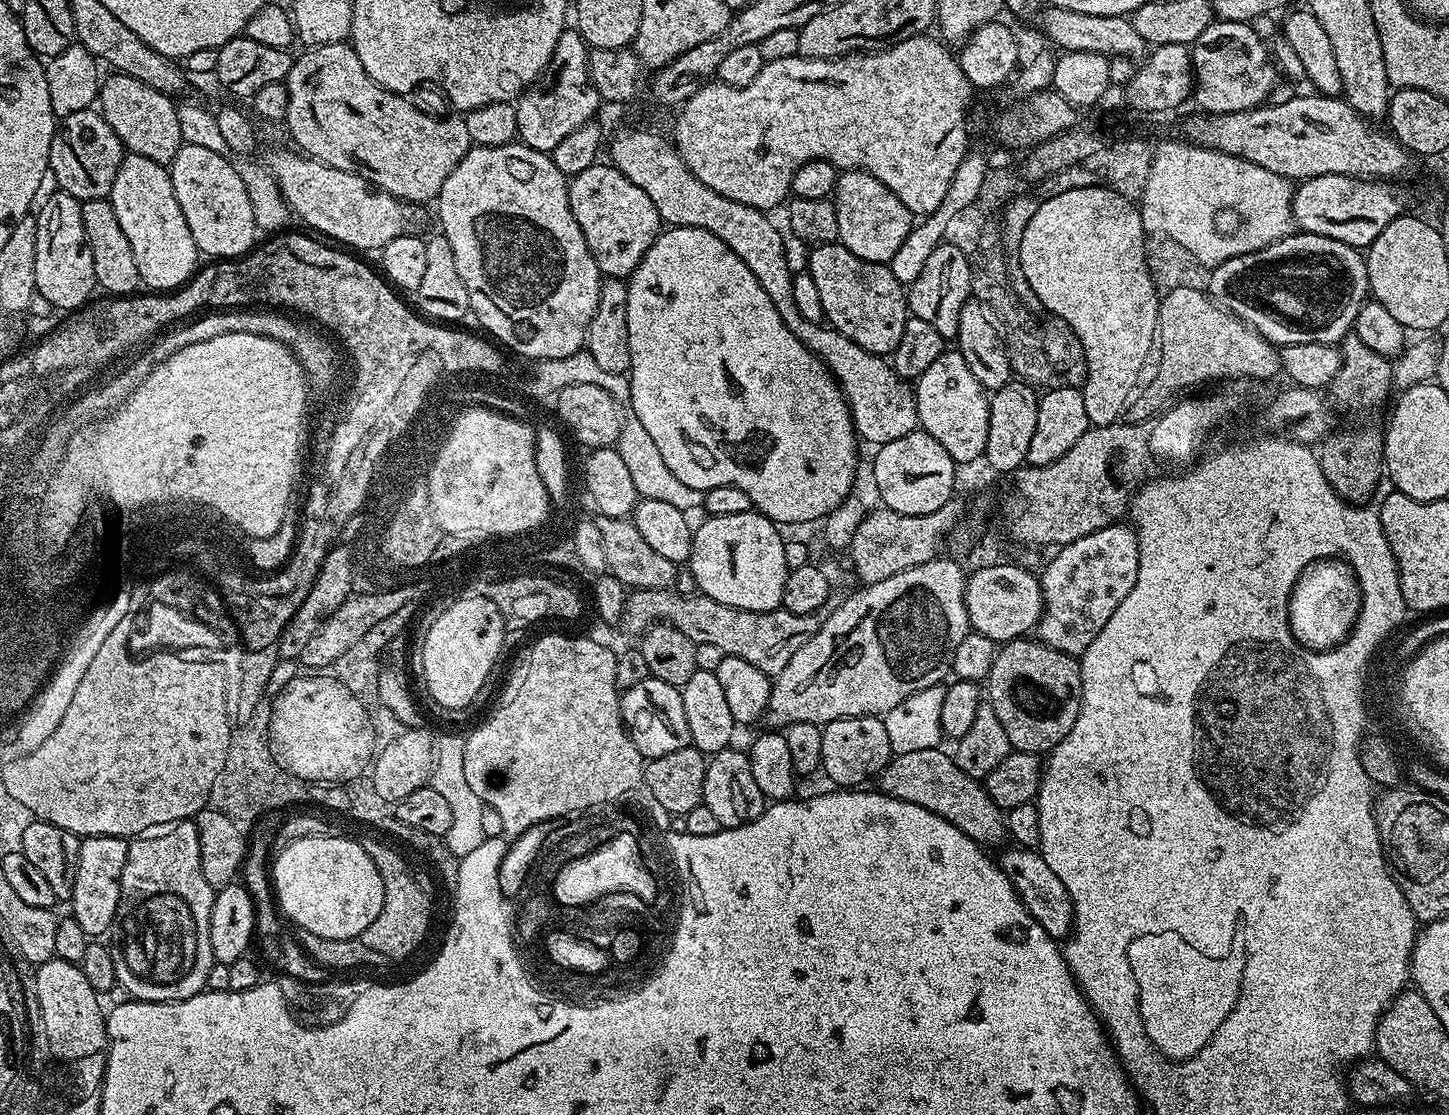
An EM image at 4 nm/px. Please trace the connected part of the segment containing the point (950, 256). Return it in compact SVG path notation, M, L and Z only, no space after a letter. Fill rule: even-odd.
M947 242L940 243L927 259L922 274L906 288L909 313L922 318L922 322L927 322L929 326L934 326L934 330L938 330L938 334L946 338L954 338L958 334L958 318L972 296L969 257L958 246Z

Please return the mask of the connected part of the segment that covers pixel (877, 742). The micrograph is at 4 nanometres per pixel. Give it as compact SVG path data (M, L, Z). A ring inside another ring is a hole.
M851 716L835 720L822 728L822 762L823 775L833 780L833 785L844 790L864 786L868 779L879 777L889 760L893 757L890 737L883 719L878 716Z

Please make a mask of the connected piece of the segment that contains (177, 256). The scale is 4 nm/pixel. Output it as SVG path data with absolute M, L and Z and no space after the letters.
M125 155L118 166L118 178L114 178L110 199L130 242L130 250L134 250L143 287L175 290L187 284L197 271L198 253L194 234L190 234L190 226L186 226L186 218L182 218L182 206L178 206L178 198L174 198L171 171L158 162L150 162L150 158Z

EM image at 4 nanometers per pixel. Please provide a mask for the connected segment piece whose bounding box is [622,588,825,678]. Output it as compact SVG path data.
M637 588L629 595L624 606L622 624L635 634L647 632L653 624L669 624L682 630L682 634L686 634L686 638L690 638L693 644L718 646L723 655L743 658L745 662L750 662L750 666L758 666L758 670L775 678L782 666L794 658L794 653L802 650L802 646L806 646L806 642L818 634L824 618L823 611L794 614L781 606L769 612L751 612L726 606L703 594L683 596L672 588Z

